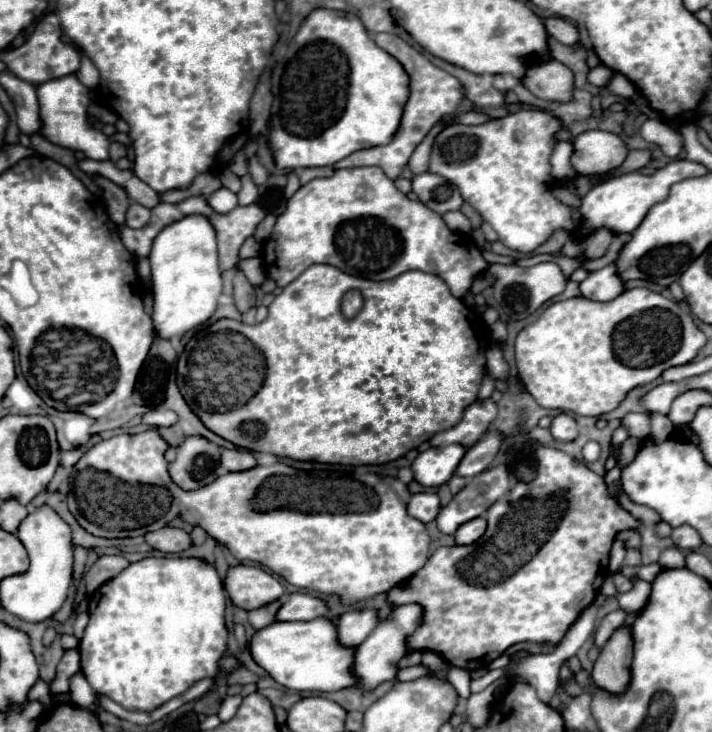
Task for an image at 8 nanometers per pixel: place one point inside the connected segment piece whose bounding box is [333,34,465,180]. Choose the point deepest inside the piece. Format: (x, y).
(434, 94)

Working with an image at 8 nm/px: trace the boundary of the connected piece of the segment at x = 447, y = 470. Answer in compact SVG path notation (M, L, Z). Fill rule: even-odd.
M449 444L449 446L429 448L421 452L411 466L415 472L415 480L421 486L441 486L449 482L463 454L465 448L461 444Z

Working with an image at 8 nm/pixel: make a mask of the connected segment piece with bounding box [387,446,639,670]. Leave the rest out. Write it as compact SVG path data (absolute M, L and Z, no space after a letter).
M539 446L537 452L537 478L531 482L517 482L501 500L495 502L495 506L491 506L487 510L487 530L485 534L471 546L451 546L451 548L439 548L435 550L435 554L427 560L427 564L413 574L407 584L403 586L395 586L387 592L387 602L397 608L403 604L419 604L423 608L423 620L417 626L417 630L407 638L407 644L411 646L411 650L431 650L435 654L439 654L441 658L445 658L449 664L457 666L457 668L465 668L465 670L477 670L477 668L485 668L491 660L495 660L499 654L503 654L511 644L515 642L553 642L559 644L567 632L567 628L577 620L577 616L597 598L599 594L599 586L603 584L607 572L607 564L609 564L609 550L611 544L615 540L615 534L619 530L625 528L635 528L639 522L625 512L615 498L611 498L607 492L603 492L603 476L591 472L587 466L579 464L577 460L573 460L569 454L561 452L561 450L553 450L553 448L545 448Z

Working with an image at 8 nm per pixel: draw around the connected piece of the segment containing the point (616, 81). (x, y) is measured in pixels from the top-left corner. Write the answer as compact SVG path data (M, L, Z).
M613 74L609 84L605 86L605 90L619 98L631 98L635 94L635 86L623 74Z

